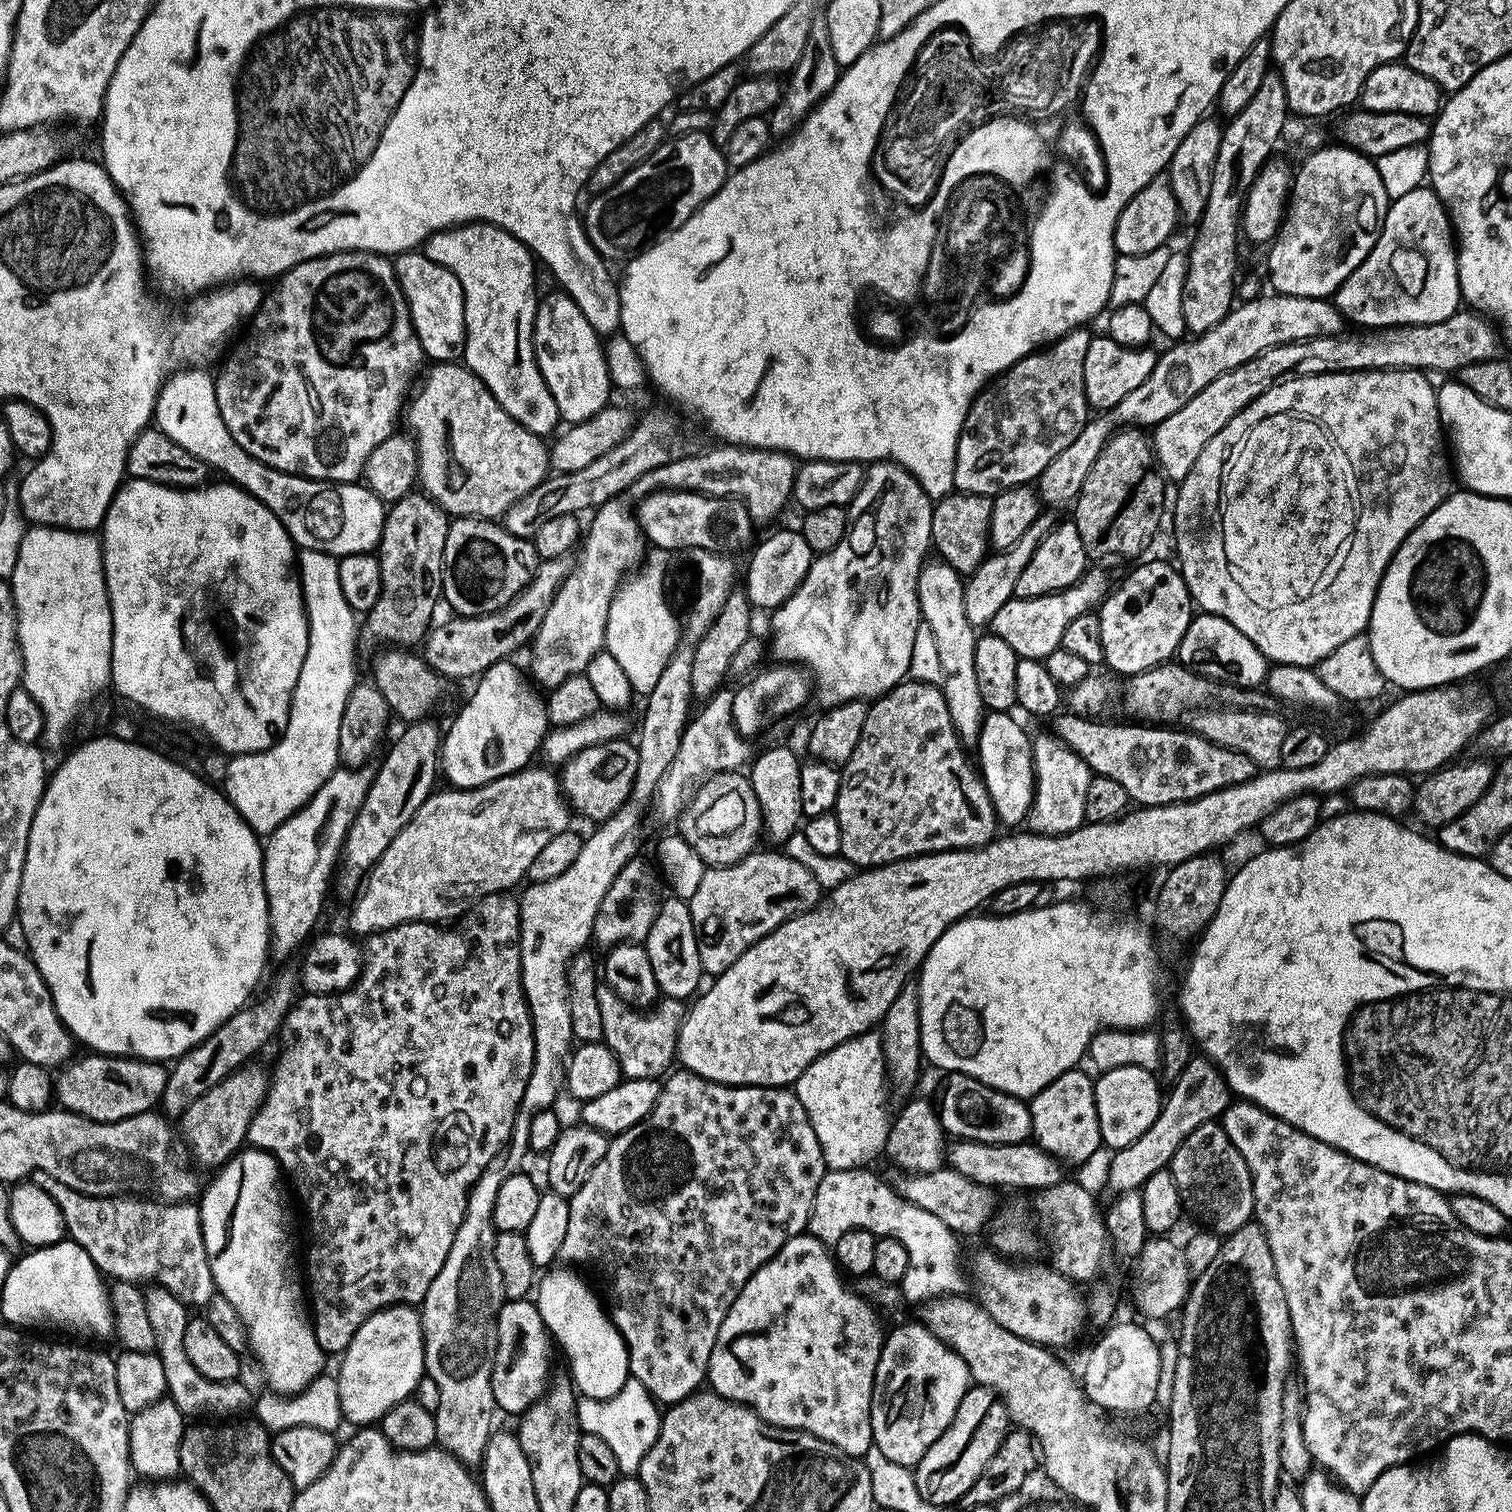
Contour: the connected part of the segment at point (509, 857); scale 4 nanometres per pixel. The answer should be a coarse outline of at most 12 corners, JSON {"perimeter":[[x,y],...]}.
{"perimeter":[[557,773],[433,791],[368,873],[367,938],[515,889],[569,831]]}

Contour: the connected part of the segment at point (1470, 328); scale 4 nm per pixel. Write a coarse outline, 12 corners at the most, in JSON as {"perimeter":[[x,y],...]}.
{"perimeter":[[1475,310],[1274,346],[1214,378],[1150,439],[1184,480],[1206,442],[1285,378],[1455,373],[1497,355]]}

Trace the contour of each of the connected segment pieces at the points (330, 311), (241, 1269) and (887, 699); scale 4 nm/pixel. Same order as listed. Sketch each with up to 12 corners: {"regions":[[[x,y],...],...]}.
{"regions":[[[332,252],[215,373],[274,470],[359,481],[426,360],[393,261]],[[248,1146],[199,1197],[216,1291],[275,1393],[325,1371],[280,1165]],[[944,689],[869,707],[834,815],[857,869],[998,835]]]}

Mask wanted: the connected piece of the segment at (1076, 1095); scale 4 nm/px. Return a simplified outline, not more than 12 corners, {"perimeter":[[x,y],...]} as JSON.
{"perimeter":[[1093,1077],[1031,1097],[1032,1136],[1065,1165],[1101,1151]]}

